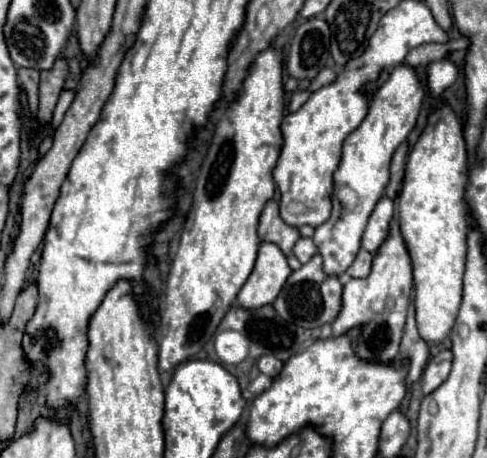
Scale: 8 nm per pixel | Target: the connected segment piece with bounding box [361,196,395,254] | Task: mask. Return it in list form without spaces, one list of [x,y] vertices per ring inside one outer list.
[[[383,196],[373,214],[369,216],[369,222],[367,222],[367,228],[363,232],[363,238],[361,238],[361,246],[365,250],[369,250],[371,254],[375,254],[379,250],[379,246],[387,240],[389,236],[389,226],[391,226],[391,220],[395,216],[395,204],[391,198]]]

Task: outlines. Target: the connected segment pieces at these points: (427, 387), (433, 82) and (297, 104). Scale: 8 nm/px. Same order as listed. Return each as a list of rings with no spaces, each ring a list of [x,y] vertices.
[[[441,350],[429,360],[425,374],[423,374],[423,380],[421,380],[425,394],[431,394],[433,390],[437,390],[447,380],[447,376],[451,372],[451,364],[453,364],[453,352],[451,350]]]
[[[443,58],[443,60],[431,62],[427,66],[425,74],[427,74],[427,92],[429,92],[429,96],[437,98],[437,96],[443,94],[445,88],[449,88],[457,80],[459,68],[449,58]]]
[[[301,90],[301,92],[295,92],[293,96],[291,96],[291,102],[289,102],[289,112],[297,112],[305,102],[307,102],[307,98],[311,96],[311,92],[309,90]]]

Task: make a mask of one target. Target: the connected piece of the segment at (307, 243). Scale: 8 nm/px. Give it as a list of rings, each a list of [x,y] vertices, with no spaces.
[[[299,238],[295,248],[293,248],[293,254],[299,258],[299,262],[309,262],[315,254],[317,254],[317,246],[313,244],[311,238]]]

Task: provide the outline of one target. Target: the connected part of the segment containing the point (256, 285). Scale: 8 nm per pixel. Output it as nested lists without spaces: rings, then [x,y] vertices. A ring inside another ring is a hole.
[[[263,242],[259,246],[255,268],[237,294],[237,304],[245,310],[257,310],[257,306],[273,304],[289,274],[291,268],[283,252],[277,246]]]

